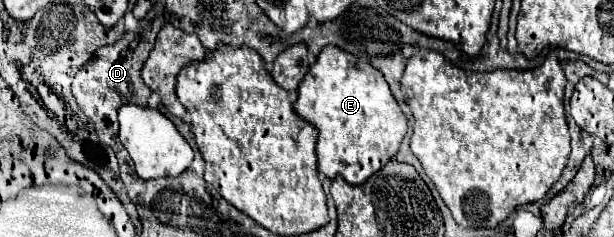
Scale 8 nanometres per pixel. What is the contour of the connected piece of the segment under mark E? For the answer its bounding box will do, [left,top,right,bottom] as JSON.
[294,46,408,184]

